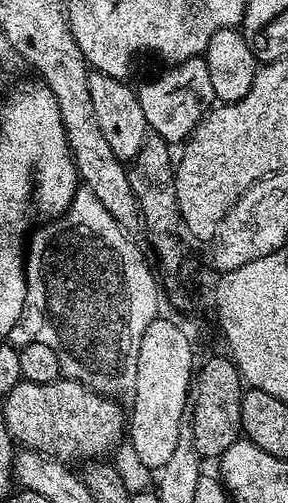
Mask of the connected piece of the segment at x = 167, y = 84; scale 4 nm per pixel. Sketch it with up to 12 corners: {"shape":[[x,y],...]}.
{"shape":[[202,57],[138,87],[149,132],[180,145],[217,97]]}

